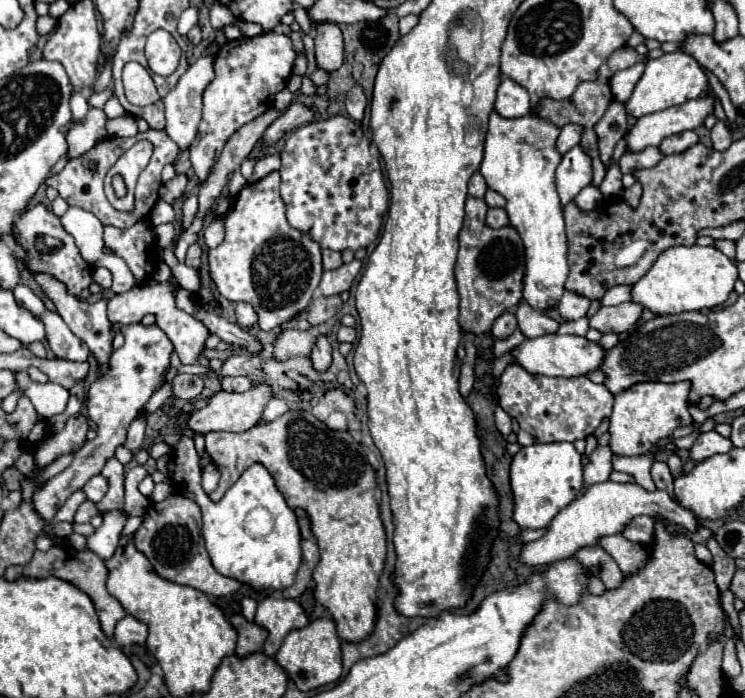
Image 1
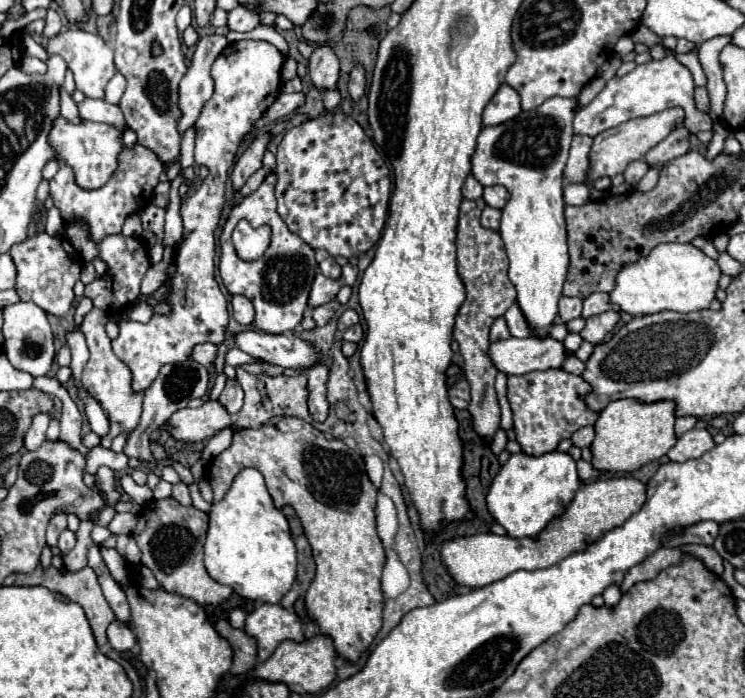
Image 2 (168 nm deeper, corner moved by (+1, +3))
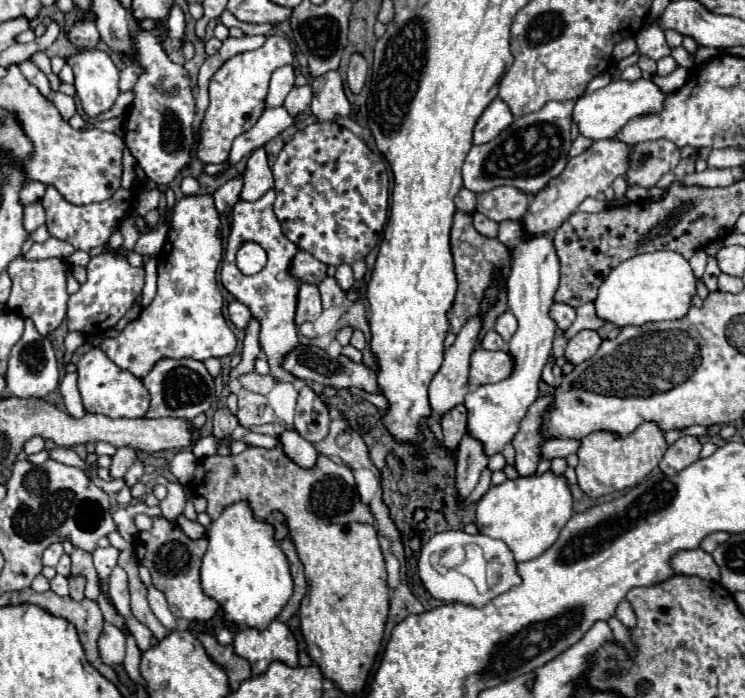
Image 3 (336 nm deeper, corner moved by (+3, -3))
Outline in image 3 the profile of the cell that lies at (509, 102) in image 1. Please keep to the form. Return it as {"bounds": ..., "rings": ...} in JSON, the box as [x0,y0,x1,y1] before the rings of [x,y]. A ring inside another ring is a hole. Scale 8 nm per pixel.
{"bounds":[473,97,513,145],"rings":[[[499,97],[483,111],[479,117],[475,131],[473,131],[473,143],[481,145],[491,139],[495,139],[503,129],[507,129],[513,123],[513,113],[507,109],[505,101],[499,101]]]}

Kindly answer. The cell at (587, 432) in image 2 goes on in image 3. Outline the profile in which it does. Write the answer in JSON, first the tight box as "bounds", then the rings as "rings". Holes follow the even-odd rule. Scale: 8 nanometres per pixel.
{"bounds":[541,439,581,459],"rings":[[[549,439],[541,447],[541,457],[543,459],[555,459],[555,457],[567,457],[571,453],[579,451],[581,441],[579,439]]]}

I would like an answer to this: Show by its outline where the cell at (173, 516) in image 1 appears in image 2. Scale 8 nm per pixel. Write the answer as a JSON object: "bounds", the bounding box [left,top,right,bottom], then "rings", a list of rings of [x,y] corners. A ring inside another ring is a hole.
{"bounds":[133,497,233,605],"rings":[[[173,497],[163,501],[149,501],[137,521],[133,537],[143,553],[141,563],[147,565],[165,591],[177,593],[199,605],[219,605],[225,601],[233,589],[219,585],[209,577],[203,565],[203,539],[209,527],[207,513],[195,507],[183,507]]]}

